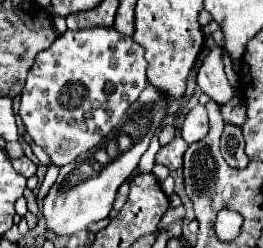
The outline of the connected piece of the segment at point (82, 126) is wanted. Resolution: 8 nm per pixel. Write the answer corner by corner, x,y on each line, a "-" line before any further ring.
114,27
68,29
36,57
36,63
28,73
20,105
20,117
28,135
50,155
54,165
74,161
78,155
100,145
102,139
122,121
130,105
140,97
140,91
146,89
146,69
148,61
144,59
144,47
136,45
132,37
122,35

